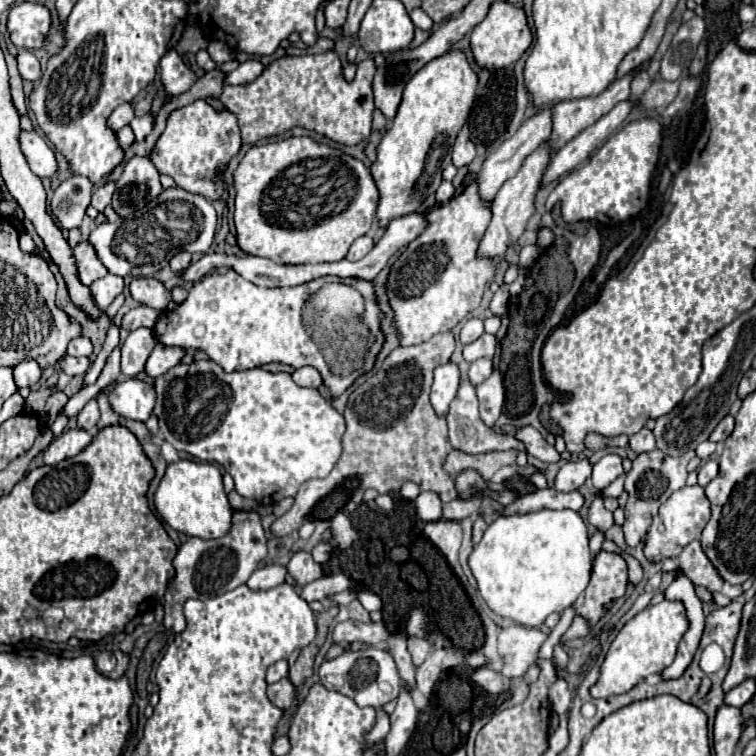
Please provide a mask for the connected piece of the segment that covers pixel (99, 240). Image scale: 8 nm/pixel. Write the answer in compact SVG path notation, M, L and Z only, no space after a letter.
M172 187L172 189L164 189L154 201L150 201L150 205L146 207L146 215L142 219L136 219L136 217L134 219L122 219L120 217L114 223L106 221L90 233L88 241L94 245L98 259L106 265L106 269L112 275L118 275L118 277L150 277L156 271L160 271L162 267L166 267L170 257L174 257L180 251L206 253L212 245L212 239L214 239L214 233L216 233L216 223L218 223L216 209L206 197L202 197L198 193L184 191L180 187Z

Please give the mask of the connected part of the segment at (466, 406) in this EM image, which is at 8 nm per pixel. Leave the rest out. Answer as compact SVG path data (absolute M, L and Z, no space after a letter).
M464 379L460 383L460 389L456 393L456 399L450 405L450 411L446 415L448 429L450 429L450 443L454 449L460 449L464 453L488 453L488 451L504 451L504 449L518 449L526 451L524 445L514 439L514 435L496 433L492 427L488 427L480 415L478 415L478 399L476 399L476 387L470 385L470 379Z

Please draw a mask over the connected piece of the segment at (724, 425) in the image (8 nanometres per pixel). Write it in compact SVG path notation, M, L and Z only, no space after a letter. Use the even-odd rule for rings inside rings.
M726 415L726 417L718 423L718 427L712 431L710 441L724 441L724 439L732 433L732 429L734 429L734 417L732 417L732 415Z

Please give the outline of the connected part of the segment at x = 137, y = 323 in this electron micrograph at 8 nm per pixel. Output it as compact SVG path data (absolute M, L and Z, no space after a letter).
M138 305L136 309L130 309L124 319L122 319L122 327L128 331L134 331L138 327L154 327L154 321L158 321L158 317L162 315L162 311L158 309L150 309L148 305Z

